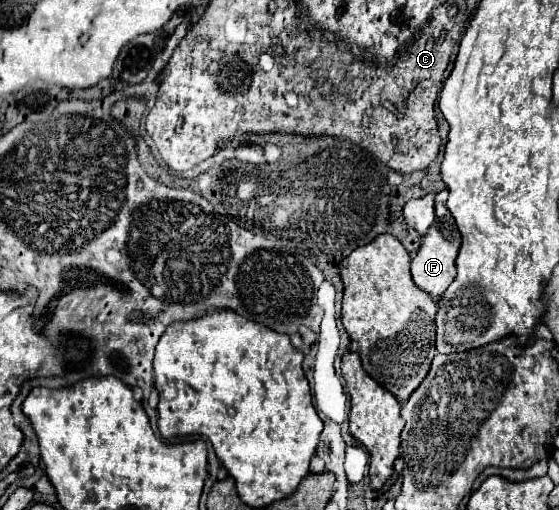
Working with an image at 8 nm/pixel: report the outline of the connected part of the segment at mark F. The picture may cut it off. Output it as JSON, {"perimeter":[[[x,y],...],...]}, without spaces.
{"perimeter":[[[443,202],[435,204],[435,212],[437,212],[437,218],[431,224],[429,232],[423,236],[419,252],[411,260],[411,276],[413,276],[413,282],[421,290],[431,294],[433,298],[439,298],[439,296],[443,296],[443,292],[449,288],[449,284],[457,276],[457,272],[455,272],[455,258],[457,258],[457,252],[459,252],[461,234],[459,234],[457,226],[455,226],[455,220],[453,220],[451,212],[447,210],[447,206]]]}

